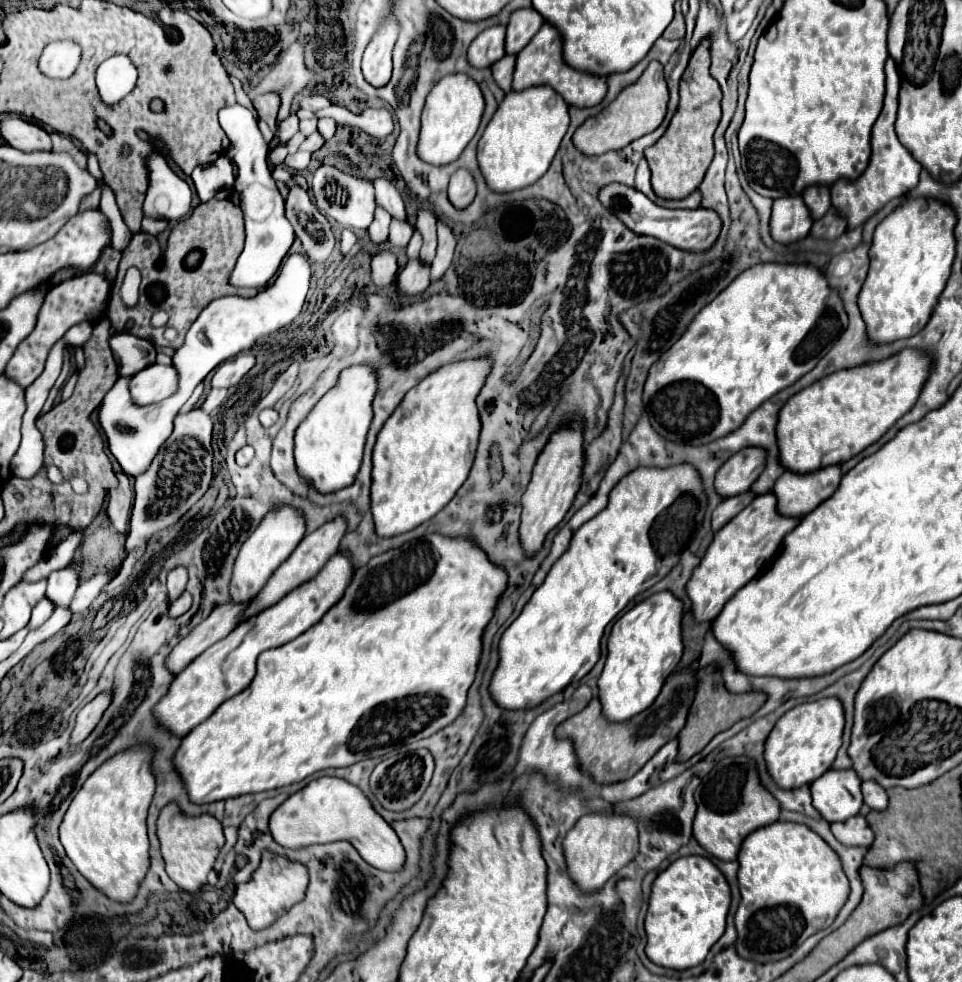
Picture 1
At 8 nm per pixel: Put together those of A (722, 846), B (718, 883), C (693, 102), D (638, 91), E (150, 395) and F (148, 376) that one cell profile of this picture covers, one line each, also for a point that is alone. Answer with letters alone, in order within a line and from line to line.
A
B
C
D
E F

